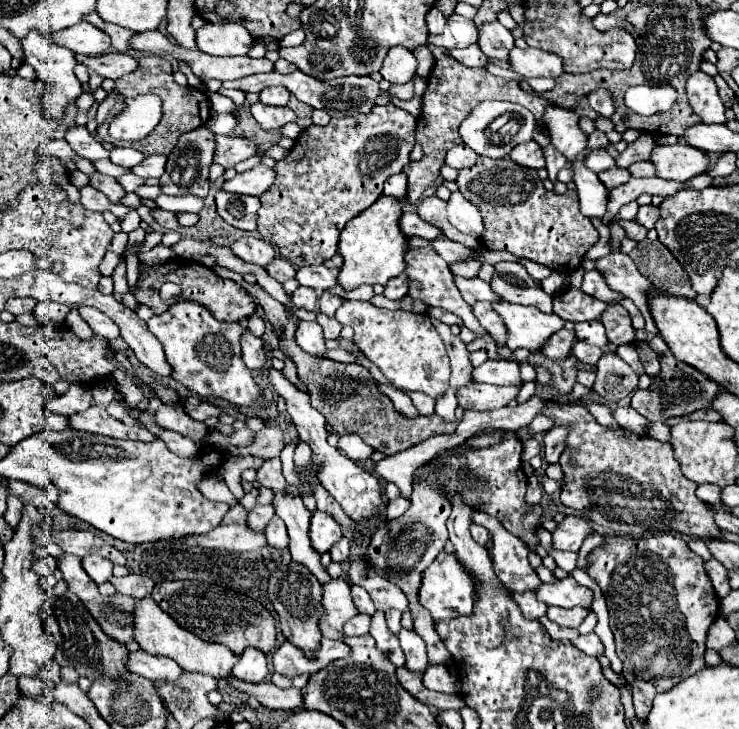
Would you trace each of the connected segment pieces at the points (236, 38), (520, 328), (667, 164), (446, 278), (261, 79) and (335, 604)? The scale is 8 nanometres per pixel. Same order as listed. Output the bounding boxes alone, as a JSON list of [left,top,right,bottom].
[[196,22,254,56],[492,302,564,352],[652,142,710,180],[404,244,488,338],[222,70,380,118],[320,578,358,640]]

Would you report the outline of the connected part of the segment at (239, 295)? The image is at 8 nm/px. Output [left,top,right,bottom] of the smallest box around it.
[134,258,256,322]

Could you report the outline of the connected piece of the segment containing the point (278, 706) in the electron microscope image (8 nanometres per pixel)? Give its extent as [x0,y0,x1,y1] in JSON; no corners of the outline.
[230,678,304,712]

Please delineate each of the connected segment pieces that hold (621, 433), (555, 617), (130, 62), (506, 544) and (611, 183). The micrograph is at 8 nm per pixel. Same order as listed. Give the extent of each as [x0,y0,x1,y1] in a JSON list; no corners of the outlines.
[[542,402,722,540],[548,608,588,628],[78,52,138,80],[472,510,542,590],[598,168,632,190]]

